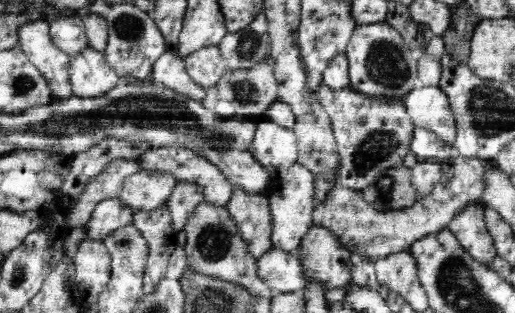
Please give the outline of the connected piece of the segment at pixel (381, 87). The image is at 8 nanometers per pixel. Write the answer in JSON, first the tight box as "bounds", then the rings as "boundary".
{"bounds":[345,22,419,101],"boundary":[[[385,22],[355,27],[345,49],[349,65],[349,88],[352,92],[368,98],[398,99],[402,101],[419,87],[418,56],[405,43],[400,34]]]}

